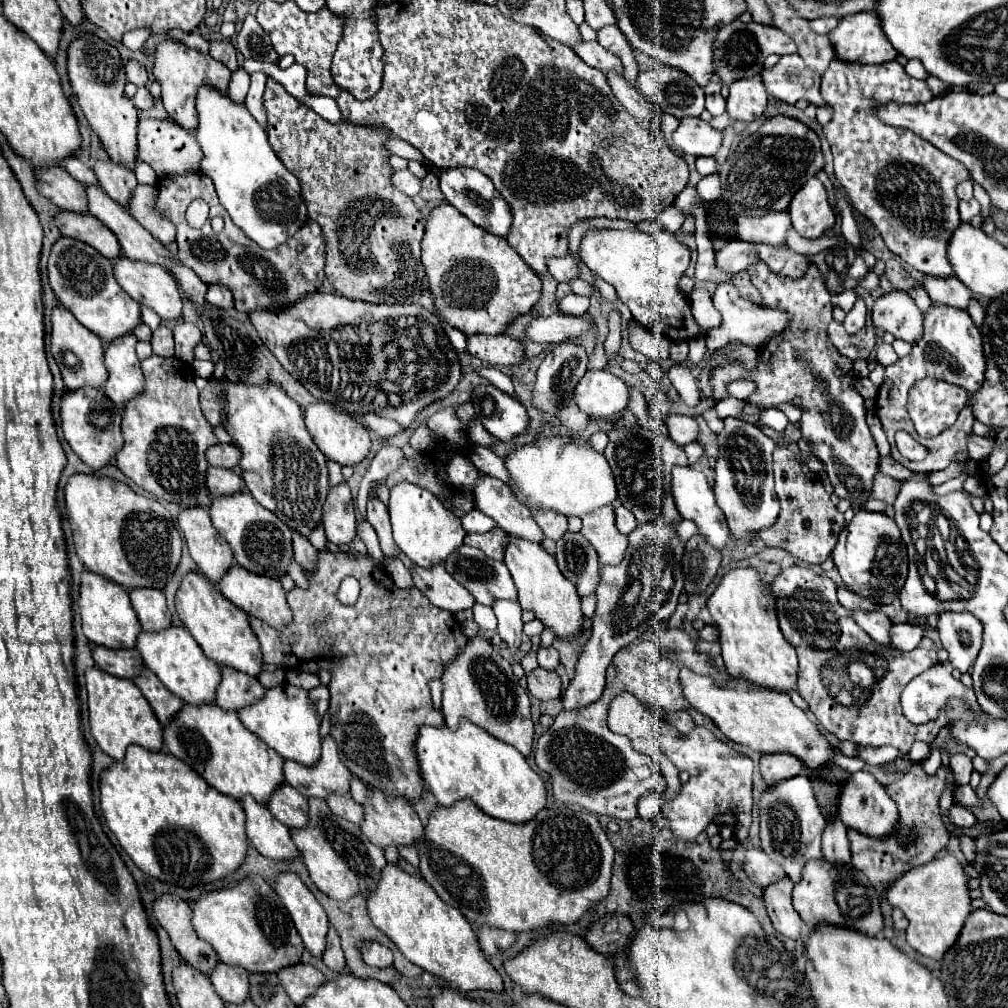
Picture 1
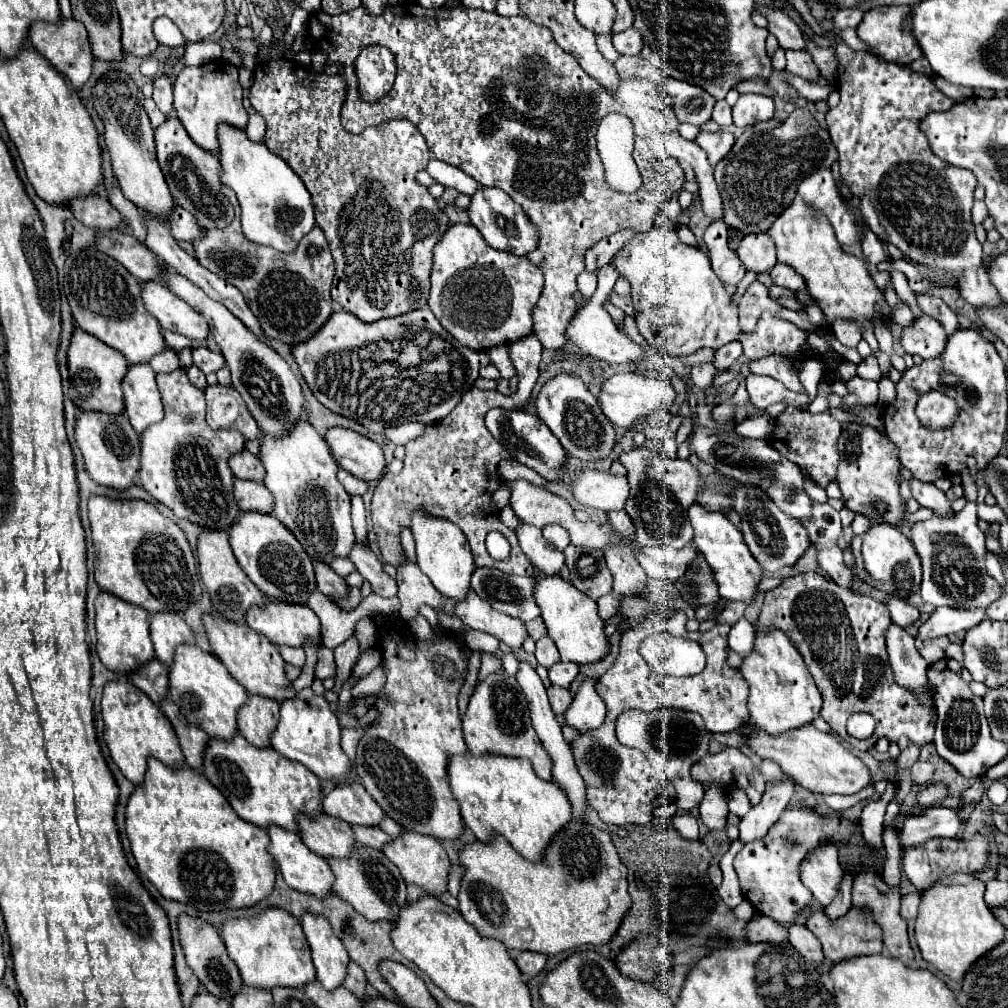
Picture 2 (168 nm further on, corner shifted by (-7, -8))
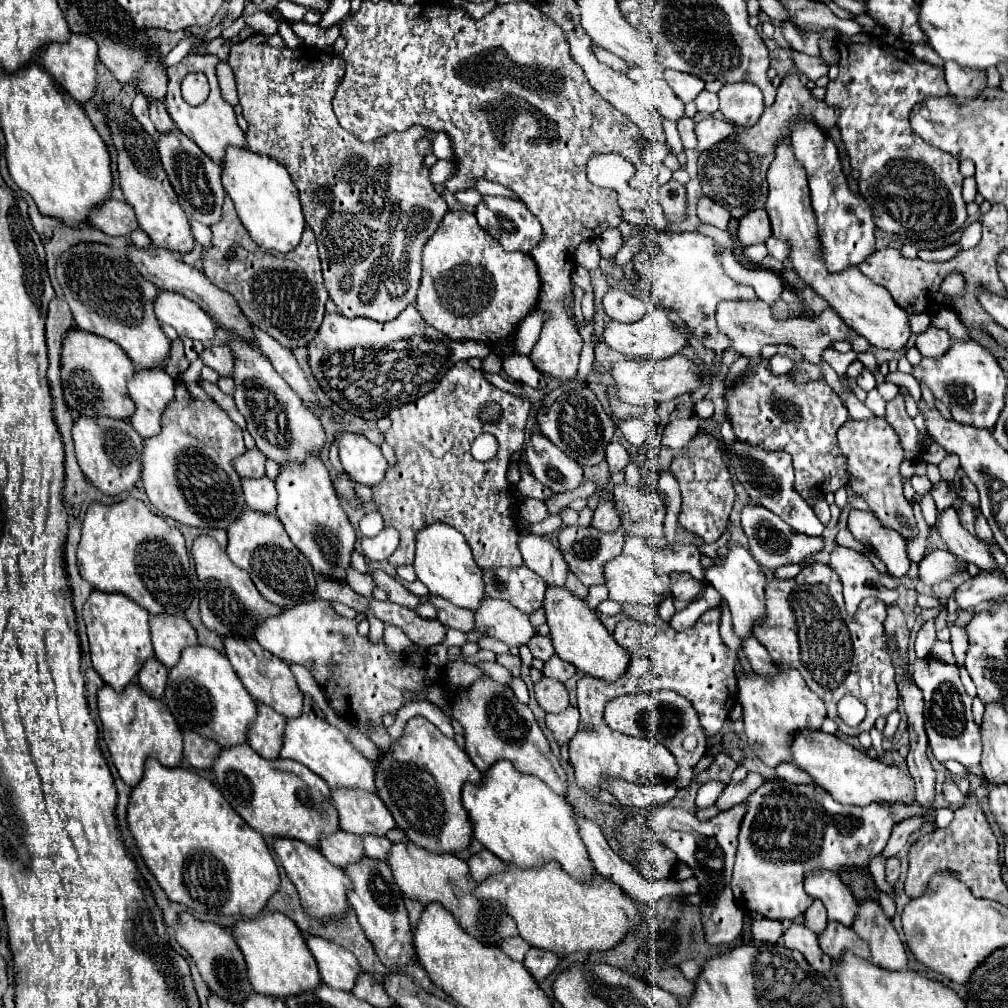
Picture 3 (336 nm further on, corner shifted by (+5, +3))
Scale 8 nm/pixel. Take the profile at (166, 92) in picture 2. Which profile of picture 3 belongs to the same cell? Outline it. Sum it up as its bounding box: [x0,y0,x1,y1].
[148,98,174,132]

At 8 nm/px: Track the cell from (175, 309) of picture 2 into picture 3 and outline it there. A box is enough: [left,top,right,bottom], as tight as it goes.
[154,290,216,342]

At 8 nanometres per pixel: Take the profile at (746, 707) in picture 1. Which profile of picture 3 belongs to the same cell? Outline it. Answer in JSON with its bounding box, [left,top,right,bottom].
[788,730,914,806]

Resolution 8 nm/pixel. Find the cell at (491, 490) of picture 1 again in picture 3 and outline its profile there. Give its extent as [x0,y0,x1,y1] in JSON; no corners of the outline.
[518,532,568,586]

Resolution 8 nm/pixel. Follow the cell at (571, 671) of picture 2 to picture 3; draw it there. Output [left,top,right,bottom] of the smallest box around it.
[542,654,576,682]

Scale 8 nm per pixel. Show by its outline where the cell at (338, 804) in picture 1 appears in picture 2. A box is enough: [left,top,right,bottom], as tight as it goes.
[352,827,392,851]

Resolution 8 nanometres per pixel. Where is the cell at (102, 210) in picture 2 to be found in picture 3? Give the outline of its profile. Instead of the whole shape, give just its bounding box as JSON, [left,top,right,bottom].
[88,198,138,236]

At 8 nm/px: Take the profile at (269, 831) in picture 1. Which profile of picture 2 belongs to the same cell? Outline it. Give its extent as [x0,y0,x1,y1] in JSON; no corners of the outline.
[268,827,336,899]

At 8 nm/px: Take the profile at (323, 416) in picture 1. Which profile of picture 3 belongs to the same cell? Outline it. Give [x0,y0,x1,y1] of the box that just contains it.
[334,430,388,486]

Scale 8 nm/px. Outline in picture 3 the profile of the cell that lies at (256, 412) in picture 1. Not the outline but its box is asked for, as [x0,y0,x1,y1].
[276,452,356,580]

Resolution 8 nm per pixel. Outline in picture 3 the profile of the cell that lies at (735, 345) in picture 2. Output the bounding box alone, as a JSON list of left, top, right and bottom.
[716,300,868,384]

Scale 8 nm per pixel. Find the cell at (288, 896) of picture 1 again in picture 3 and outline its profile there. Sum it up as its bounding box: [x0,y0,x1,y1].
[306,934,360,992]

